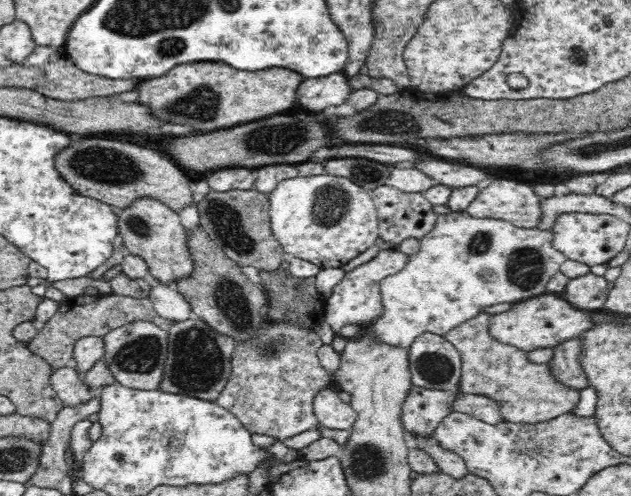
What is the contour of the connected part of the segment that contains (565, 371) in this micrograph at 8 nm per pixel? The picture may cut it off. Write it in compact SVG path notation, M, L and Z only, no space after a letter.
M577 338L566 340L556 346L554 358L549 362L558 380L579 390L588 386L583 369L578 362L580 351L582 347Z

